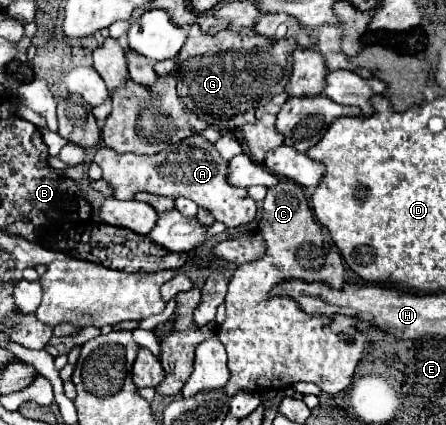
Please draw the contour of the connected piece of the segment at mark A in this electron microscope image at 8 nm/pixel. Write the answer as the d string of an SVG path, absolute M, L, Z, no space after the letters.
M195 134L183 138L183 142L167 146L153 156L139 154L117 154L111 148L99 148L93 162L103 170L103 180L111 186L117 200L131 200L139 192L151 192L169 198L189 198L199 208L205 208L213 214L217 222L223 222L227 228L247 226L257 212L255 200L247 196L245 188L233 188L225 182L227 162L221 162L219 152L203 136Z

